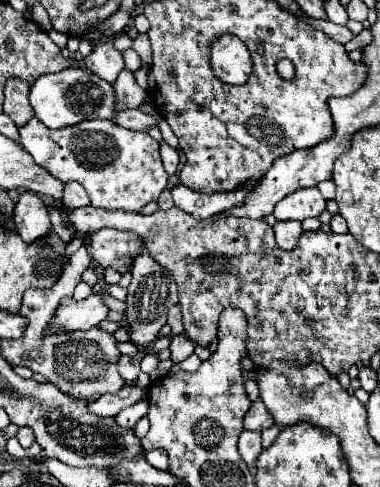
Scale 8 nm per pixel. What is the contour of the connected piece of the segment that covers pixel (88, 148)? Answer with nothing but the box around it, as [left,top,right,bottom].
[19,119,167,211]

